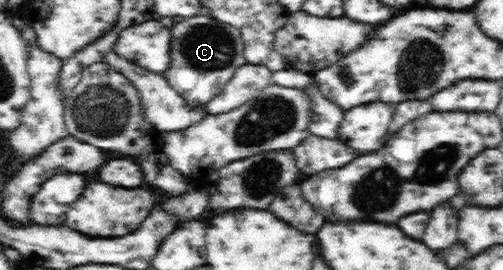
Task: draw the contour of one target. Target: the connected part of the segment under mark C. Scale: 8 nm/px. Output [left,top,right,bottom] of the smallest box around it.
[162,16,247,107]

